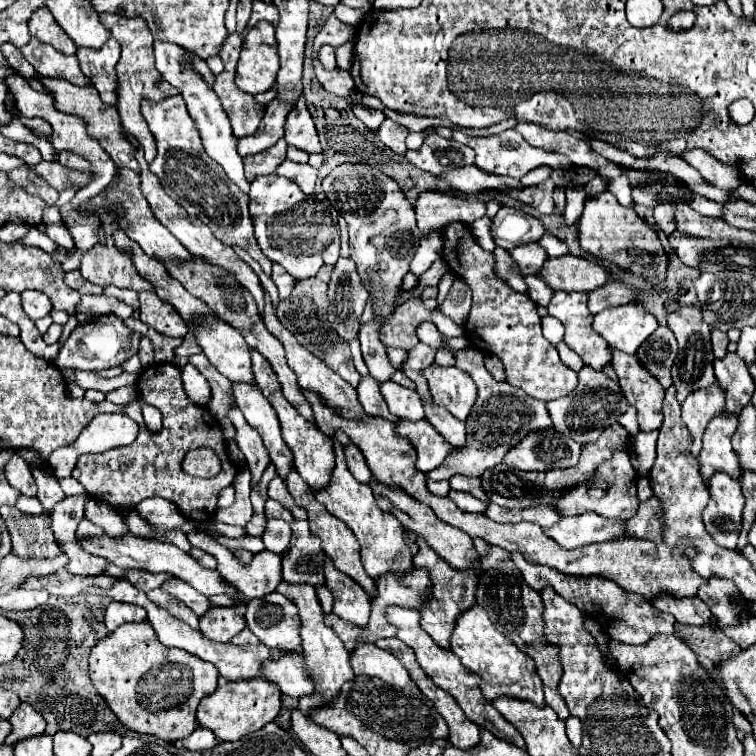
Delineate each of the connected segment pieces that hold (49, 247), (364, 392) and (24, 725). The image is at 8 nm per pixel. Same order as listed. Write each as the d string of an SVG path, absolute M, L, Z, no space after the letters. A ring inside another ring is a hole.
M36 227L32 228L28 234L21 239L21 242L28 246L41 247L41 249L47 251L47 253L55 253L55 251L57 251L57 243L49 239L43 231L39 231Z
M363 375L361 381L359 381L359 387L355 389L357 399L359 399L361 407L365 409L365 413L383 417L391 423L397 423L399 419L395 415L391 415L391 411L387 411L387 403L385 403L379 387L381 387L381 383L377 379L371 379L371 375Z
M21 703L19 709L11 715L9 723L13 725L11 733L7 735L5 743L7 745L15 745L23 739L29 739L29 737L37 737L37 735L43 735L45 733L45 721L43 717L27 703Z

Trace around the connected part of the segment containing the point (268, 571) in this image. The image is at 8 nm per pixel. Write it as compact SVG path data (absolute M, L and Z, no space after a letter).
M209 543L209 549L215 553L217 571L241 591L245 601L269 595L279 587L279 583L283 583L281 557L277 553L261 551L249 565L221 565L221 547Z

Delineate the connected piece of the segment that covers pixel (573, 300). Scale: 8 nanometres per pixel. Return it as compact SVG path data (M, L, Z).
M557 291L553 293L547 309L549 315L557 317L563 323L563 341L583 359L585 365L603 371L603 367L611 363L609 345L591 327L593 315L587 309L587 293Z

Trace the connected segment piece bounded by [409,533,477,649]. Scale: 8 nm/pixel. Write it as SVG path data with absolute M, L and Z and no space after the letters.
M411 533L409 537L419 547L419 551L413 557L413 569L427 569L427 573L431 577L431 589L427 591L427 601L419 609L421 627L431 635L431 639L439 647L449 649L447 645L449 645L449 639L451 639L451 633L453 633L453 627L455 627L455 619L475 603L475 589L477 589L475 569L473 567L471 567L471 571L453 569L445 559L435 555L435 551L431 551L431 547L427 547L425 539L419 539L415 533Z

